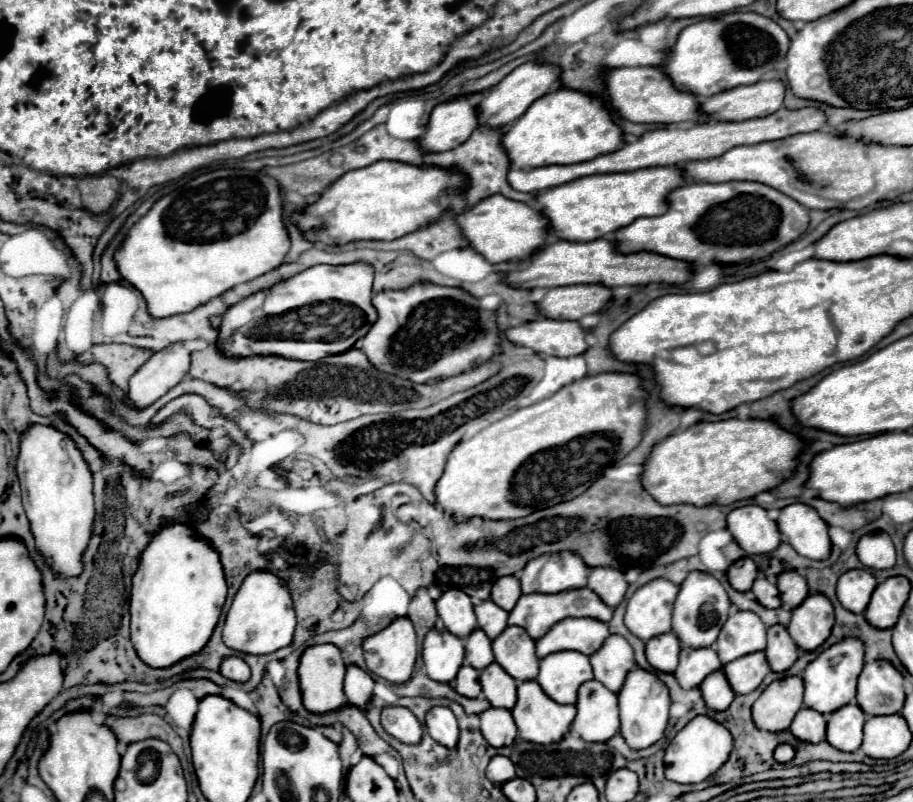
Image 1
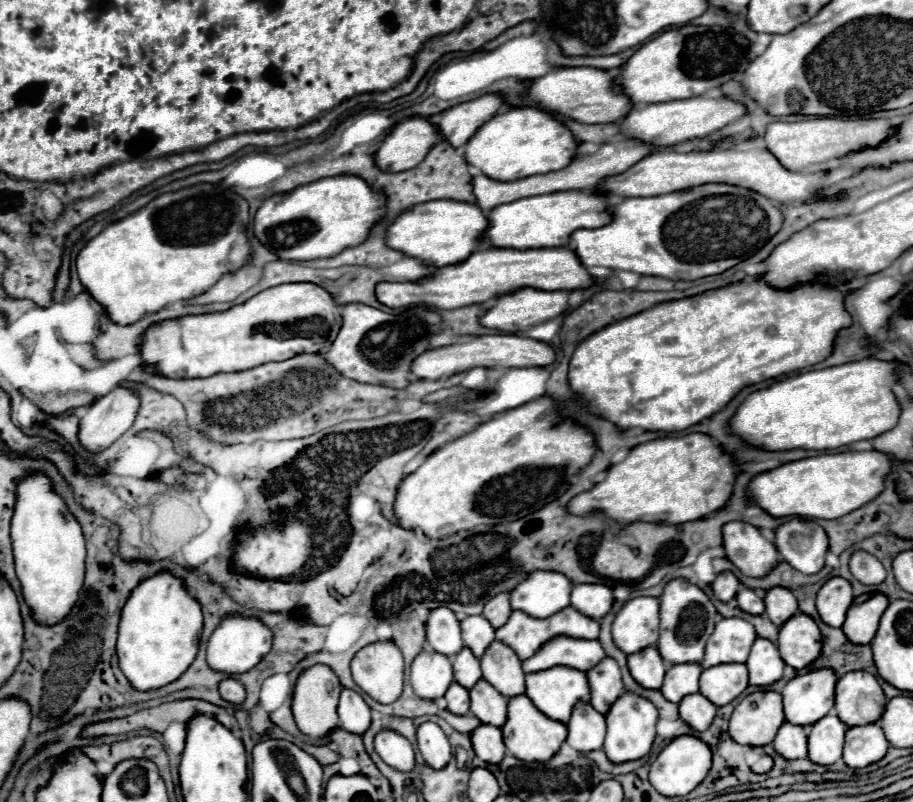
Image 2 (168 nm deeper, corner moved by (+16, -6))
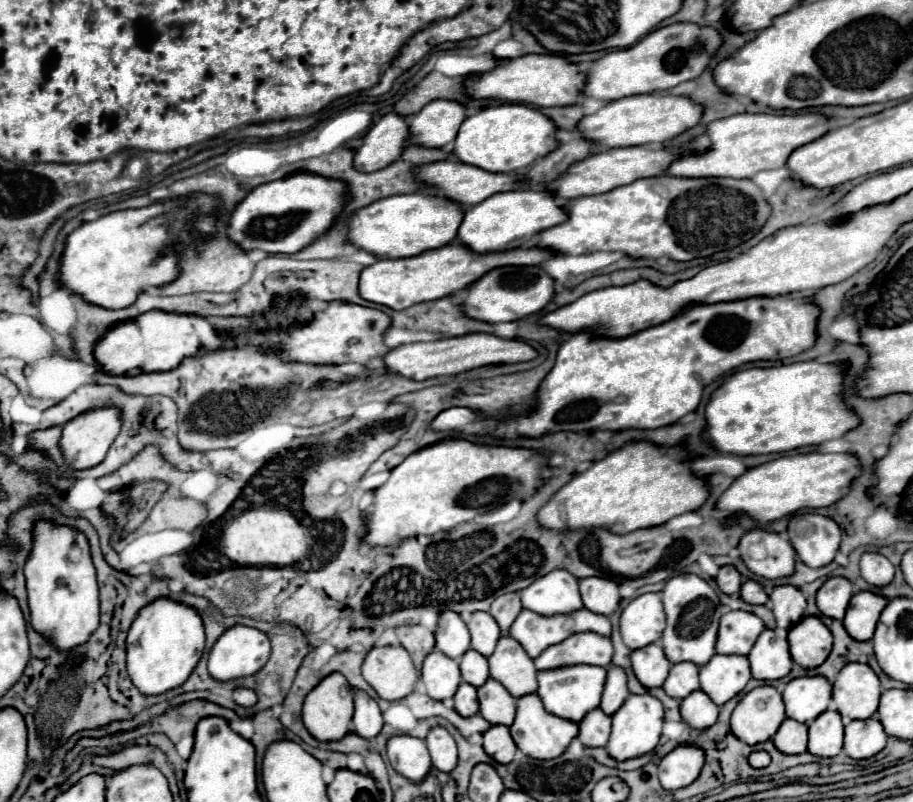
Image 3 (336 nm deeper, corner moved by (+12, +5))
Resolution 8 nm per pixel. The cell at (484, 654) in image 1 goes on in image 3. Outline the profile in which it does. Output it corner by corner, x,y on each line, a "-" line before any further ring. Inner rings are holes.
468,649
460,657
460,671
462,671
462,679
474,687
484,685
484,681
490,677
486,657
474,649

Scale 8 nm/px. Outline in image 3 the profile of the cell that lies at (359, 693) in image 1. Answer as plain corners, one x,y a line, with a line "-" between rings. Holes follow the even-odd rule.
356,689
354,691
354,717
352,717
354,733
366,739
374,739
380,733
382,725
384,721
382,721
378,703
366,691

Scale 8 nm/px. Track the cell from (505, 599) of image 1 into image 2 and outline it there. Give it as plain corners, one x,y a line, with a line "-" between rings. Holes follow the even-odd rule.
506,592
494,596
494,598
488,600
486,606
484,606
484,618
486,618
494,628
504,626
504,624
508,622
510,614
512,614
512,608
510,608
510,598
508,598

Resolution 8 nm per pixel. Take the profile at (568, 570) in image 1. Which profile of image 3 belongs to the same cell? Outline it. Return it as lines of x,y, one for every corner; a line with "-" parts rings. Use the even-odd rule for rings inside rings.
554,569
536,579
532,585
520,591
520,599
524,609
530,609
538,615
572,613
582,609
578,579
566,569

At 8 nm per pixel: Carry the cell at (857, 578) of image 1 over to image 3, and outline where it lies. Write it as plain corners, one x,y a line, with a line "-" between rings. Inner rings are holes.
830,577
816,593
816,605
826,617
842,619
852,597
852,583
846,577

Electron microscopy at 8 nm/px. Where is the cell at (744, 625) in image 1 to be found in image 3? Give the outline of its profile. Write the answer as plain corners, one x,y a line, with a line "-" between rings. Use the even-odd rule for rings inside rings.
728,611
720,619
716,653
748,655
756,637
764,631
760,617
748,611

